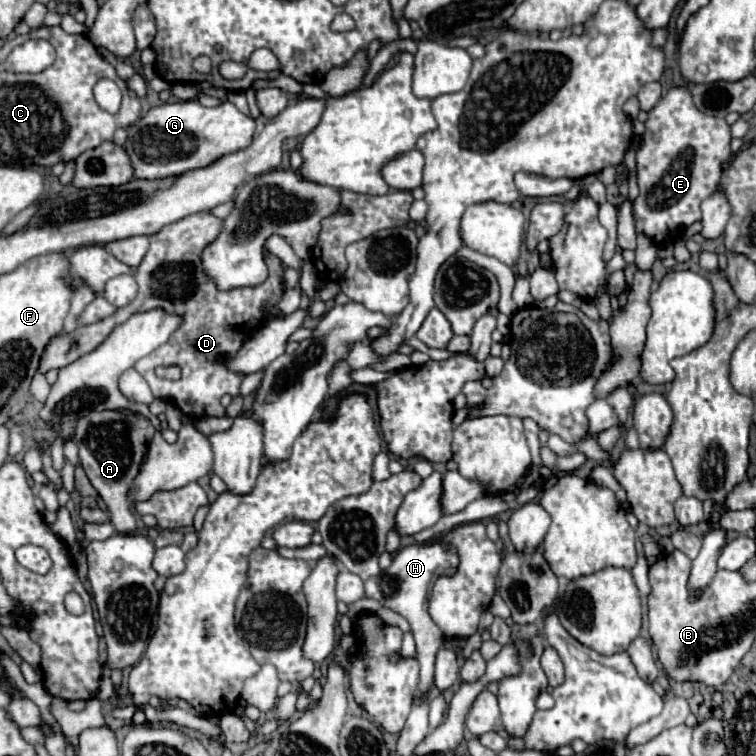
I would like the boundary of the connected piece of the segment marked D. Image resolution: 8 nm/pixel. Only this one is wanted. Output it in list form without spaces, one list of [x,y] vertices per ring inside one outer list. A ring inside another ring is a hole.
[[[192,214],[190,218],[182,218],[182,222],[174,222],[170,226],[164,226],[158,234],[150,236],[150,248],[146,252],[146,256],[142,258],[138,270],[136,270],[136,282],[138,282],[138,296],[134,298],[134,302],[130,302],[130,306],[116,310],[114,316],[104,318],[102,322],[90,324],[90,326],[78,326],[74,332],[68,332],[64,336],[58,336],[56,340],[52,340],[40,360],[40,372],[46,374],[48,370],[60,370],[64,366],[68,366],[70,362],[74,362],[76,358],[80,358],[82,354],[88,354],[90,350],[94,350],[102,338],[106,338],[106,334],[110,334],[110,330],[118,324],[122,324],[130,314],[134,312],[142,312],[142,310],[150,310],[154,306],[162,306],[164,310],[170,310],[174,314],[182,314],[186,318],[186,322],[170,336],[170,342],[166,342],[164,346],[160,346],[158,350],[154,350],[154,354],[148,354],[146,358],[142,358],[136,364],[136,370],[146,378],[146,382],[152,388],[154,398],[162,398],[168,400],[172,404],[176,404],[180,408],[182,414],[190,416],[190,418],[198,418],[198,416],[224,416],[224,406],[220,404],[220,398],[230,394],[230,396],[238,396],[238,388],[244,376],[238,374],[230,374],[230,370],[226,370],[226,366],[222,364],[226,356],[236,354],[240,350],[240,346],[244,344],[246,336],[270,314],[274,312],[274,304],[280,300],[284,286],[282,286],[282,276],[284,276],[284,266],[282,262],[270,254],[270,278],[262,284],[262,286],[254,286],[254,288],[242,288],[242,290],[228,290],[228,292],[220,292],[216,290],[216,286],[210,282],[210,278],[206,278],[206,274],[202,274],[202,266],[200,266],[200,252],[202,246],[208,246],[216,236],[218,230],[222,226],[220,218],[214,218],[212,214]],[[168,364],[176,364],[182,368],[182,378],[172,382],[172,380],[162,380],[156,378],[154,368],[158,366],[168,366]]]

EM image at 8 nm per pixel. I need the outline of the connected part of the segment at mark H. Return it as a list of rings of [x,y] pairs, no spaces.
[[[430,542],[422,546],[406,546],[400,552],[392,556],[392,564],[388,570],[380,572],[378,576],[372,576],[364,582],[366,598],[378,600],[384,608],[390,608],[404,616],[412,628],[414,642],[418,648],[418,662],[420,662],[420,684],[418,694],[426,690],[426,682],[434,680],[434,658],[440,646],[444,644],[444,634],[438,628],[438,624],[428,614],[428,600],[430,600],[430,586],[440,576],[454,576],[458,570],[458,552],[452,544],[444,542]]]

